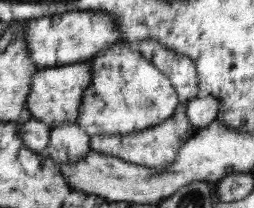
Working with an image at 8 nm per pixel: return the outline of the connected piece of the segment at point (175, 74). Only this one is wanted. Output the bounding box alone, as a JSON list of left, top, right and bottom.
[139,39,199,102]

